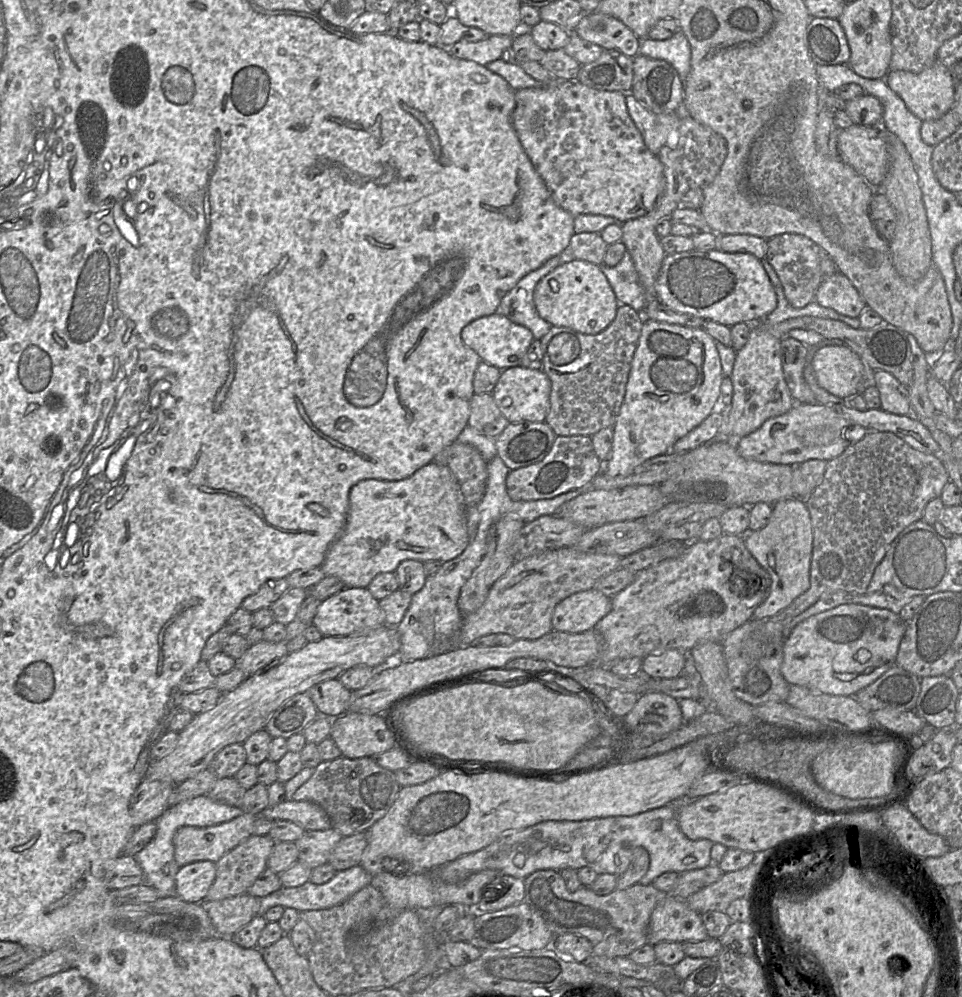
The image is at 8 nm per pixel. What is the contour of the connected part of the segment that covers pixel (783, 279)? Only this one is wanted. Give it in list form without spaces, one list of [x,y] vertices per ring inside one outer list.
[[[783,233],[767,240],[765,259],[774,268],[788,302],[795,308],[802,308],[814,300],[822,281],[820,268],[822,249],[808,237],[796,233]]]

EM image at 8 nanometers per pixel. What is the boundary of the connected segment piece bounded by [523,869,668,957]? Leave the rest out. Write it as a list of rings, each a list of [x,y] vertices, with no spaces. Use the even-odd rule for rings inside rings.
[[[538,870],[524,879],[524,902],[547,924],[553,935],[576,934],[590,941],[593,954],[606,957],[628,957],[648,943],[648,925],[654,908],[667,893],[653,885],[634,884],[624,890],[614,890],[600,896],[589,887],[571,892],[559,871]]]

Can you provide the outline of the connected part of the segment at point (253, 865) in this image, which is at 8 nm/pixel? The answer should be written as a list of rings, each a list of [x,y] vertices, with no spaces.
[[[251,835],[222,856],[216,864],[216,876],[205,903],[247,893],[267,868],[276,842],[269,835]]]

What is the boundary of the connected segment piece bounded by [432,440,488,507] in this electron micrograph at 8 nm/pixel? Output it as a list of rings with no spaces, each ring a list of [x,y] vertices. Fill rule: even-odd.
[[[456,440],[445,447],[432,462],[451,470],[467,507],[476,506],[482,501],[487,485],[487,461],[474,446]]]

